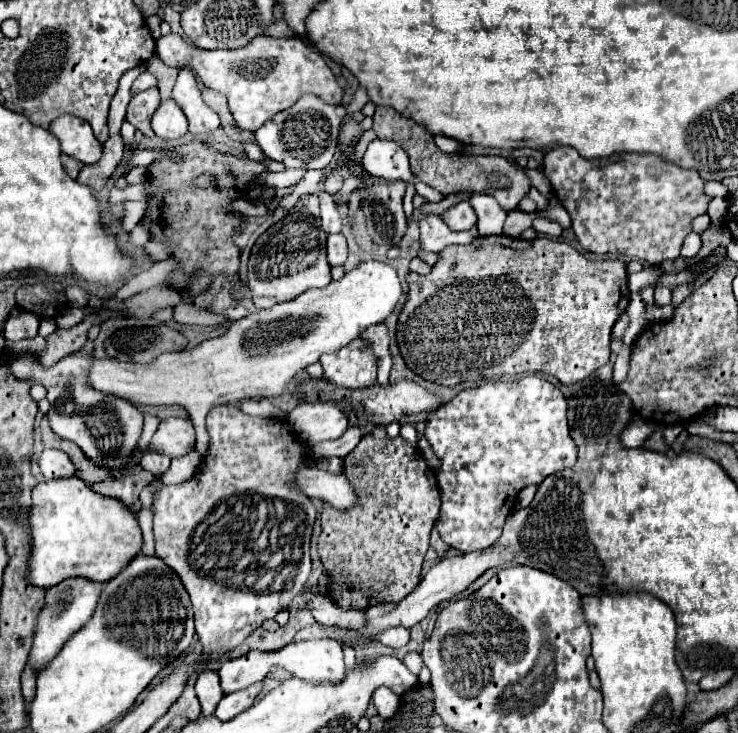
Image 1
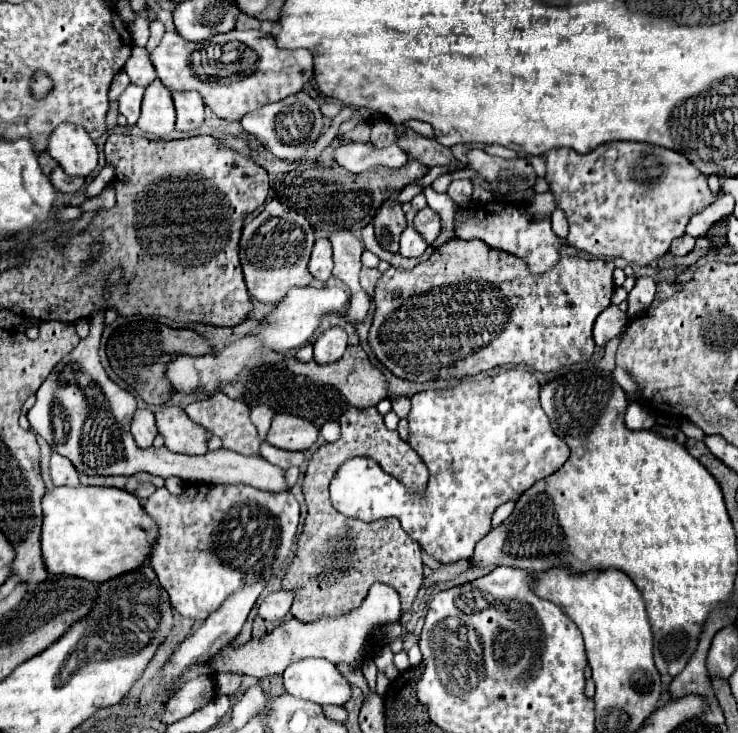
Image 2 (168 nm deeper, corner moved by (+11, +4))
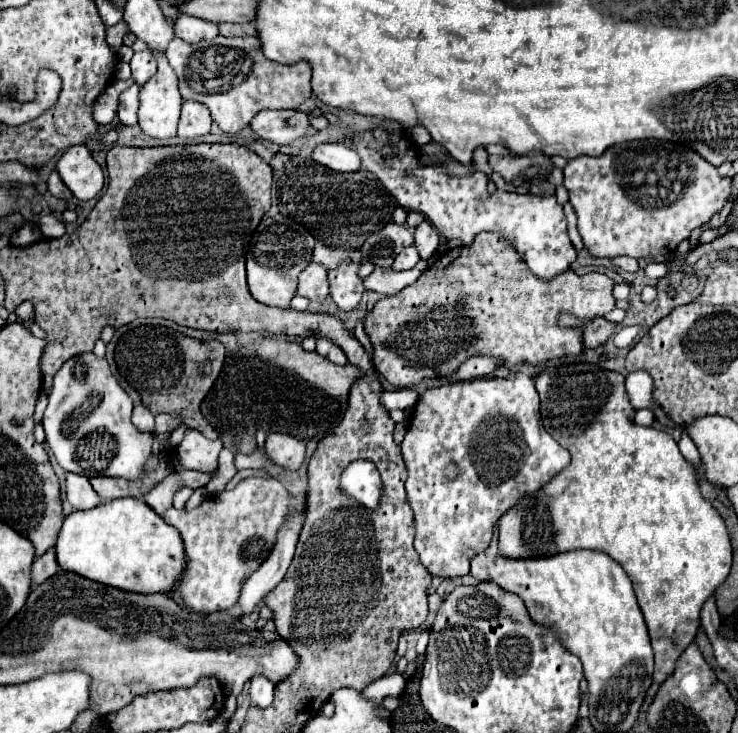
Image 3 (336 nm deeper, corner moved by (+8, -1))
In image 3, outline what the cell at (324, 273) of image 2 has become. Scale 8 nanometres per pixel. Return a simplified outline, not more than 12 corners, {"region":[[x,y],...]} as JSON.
{"region":[[309,263],[299,275],[297,295],[311,301],[329,297],[327,269]]}

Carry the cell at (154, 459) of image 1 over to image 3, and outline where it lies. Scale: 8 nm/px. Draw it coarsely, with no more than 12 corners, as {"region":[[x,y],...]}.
{"region":[[145,405],[133,407],[131,421],[139,431],[153,433],[155,417]]}

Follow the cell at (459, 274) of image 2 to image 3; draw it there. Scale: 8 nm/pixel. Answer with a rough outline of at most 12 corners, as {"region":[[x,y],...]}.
{"region":[[483,231],[365,317],[403,389],[475,355],[583,351],[615,307],[603,273],[527,271]]}

